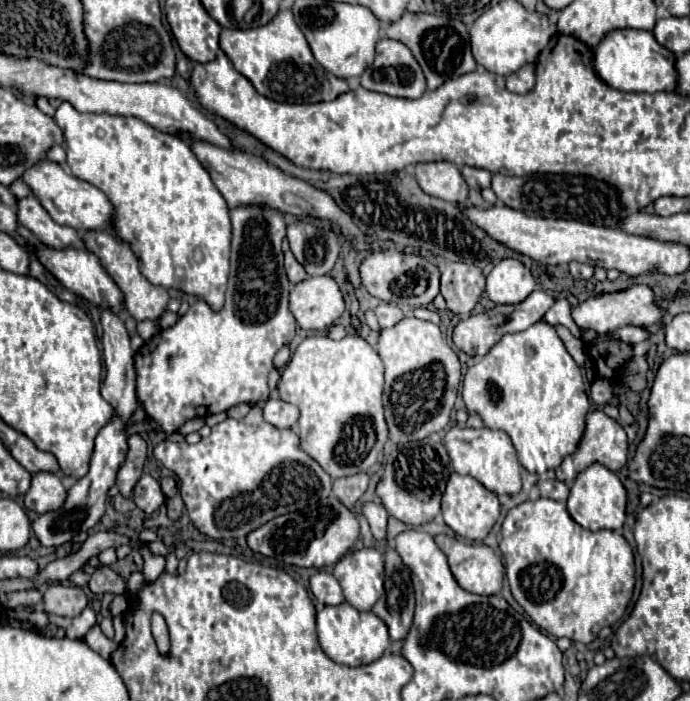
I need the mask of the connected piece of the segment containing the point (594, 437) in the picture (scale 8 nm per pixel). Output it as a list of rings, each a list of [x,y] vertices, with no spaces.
[[[594,411],[594,413],[586,415],[586,431],[580,439],[578,449],[572,455],[564,457],[560,467],[554,469],[554,473],[556,473],[556,479],[570,485],[574,481],[574,477],[592,463],[602,463],[610,471],[620,471],[626,463],[626,455],[628,455],[628,439],[626,439],[626,433],[624,433],[622,425],[614,419],[610,419],[608,415],[604,415],[602,411]]]

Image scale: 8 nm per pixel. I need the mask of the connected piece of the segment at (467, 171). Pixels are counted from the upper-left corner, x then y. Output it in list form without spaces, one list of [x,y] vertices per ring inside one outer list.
[[[464,165],[464,167],[460,167],[460,173],[466,179],[468,187],[472,187],[472,189],[490,187],[490,173],[486,169],[476,169],[476,167]]]

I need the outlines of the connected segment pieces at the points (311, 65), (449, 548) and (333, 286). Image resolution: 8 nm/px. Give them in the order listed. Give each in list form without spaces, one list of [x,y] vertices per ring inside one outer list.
[[[290,9],[278,11],[270,23],[256,29],[222,29],[220,47],[234,63],[236,71],[250,79],[254,89],[266,99],[280,103],[322,103],[350,91],[344,79],[316,63]]]
[[[440,535],[438,547],[446,553],[458,585],[476,595],[498,595],[504,581],[504,565],[486,545],[466,545],[458,539]]]
[[[308,277],[290,291],[290,313],[302,329],[324,331],[344,313],[344,297],[338,283],[328,277]]]

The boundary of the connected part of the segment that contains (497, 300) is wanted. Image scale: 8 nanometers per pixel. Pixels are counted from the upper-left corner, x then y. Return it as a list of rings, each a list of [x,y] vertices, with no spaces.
[[[516,259],[496,263],[486,277],[486,295],[494,305],[522,303],[534,289],[536,283],[530,271]]]

